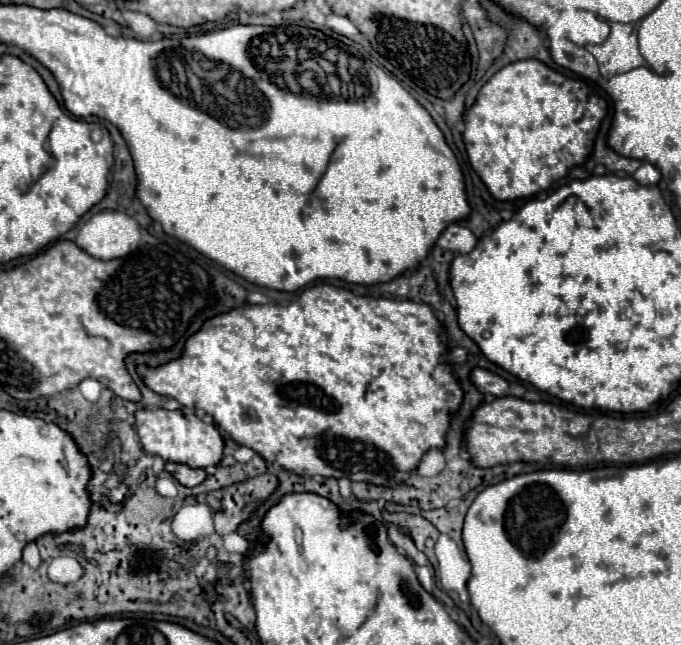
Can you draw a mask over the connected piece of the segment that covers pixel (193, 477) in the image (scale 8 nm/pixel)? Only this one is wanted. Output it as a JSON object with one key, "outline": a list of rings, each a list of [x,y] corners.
{"outline":[[[166,463],[166,467],[164,467],[176,481],[180,481],[182,485],[186,485],[186,487],[194,487],[194,485],[198,485],[198,483],[202,483],[204,479],[206,479],[206,471],[204,469],[192,469],[192,467],[188,467],[188,465],[184,465],[184,463]]]}

